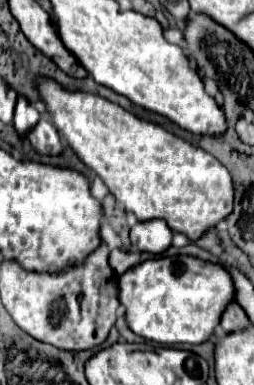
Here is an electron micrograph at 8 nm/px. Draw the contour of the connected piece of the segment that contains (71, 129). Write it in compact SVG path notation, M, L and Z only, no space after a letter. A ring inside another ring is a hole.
M43 80L39 90L53 126L67 138L83 164L103 178L125 212L133 212L139 222L161 218L171 230L199 240L231 214L231 176L227 168L203 148L177 138L159 124L137 118L97 94L69 92L53 80Z

